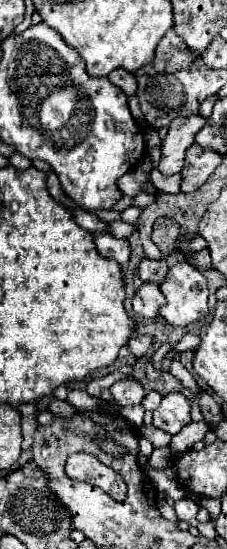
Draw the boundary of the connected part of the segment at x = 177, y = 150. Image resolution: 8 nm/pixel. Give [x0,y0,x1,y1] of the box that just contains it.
[157,115,207,175]

